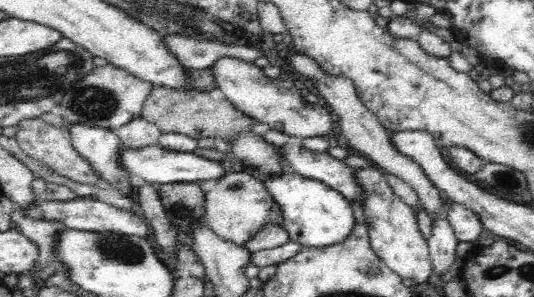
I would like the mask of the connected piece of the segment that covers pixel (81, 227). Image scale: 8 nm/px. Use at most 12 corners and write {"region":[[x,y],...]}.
{"region":[[95,197],[34,199],[25,217],[147,240],[147,222]]}

